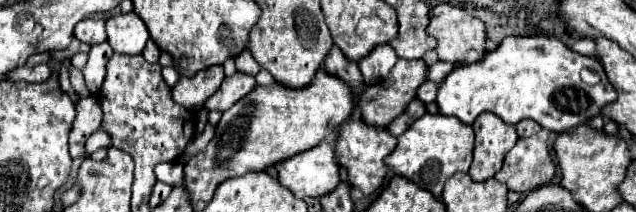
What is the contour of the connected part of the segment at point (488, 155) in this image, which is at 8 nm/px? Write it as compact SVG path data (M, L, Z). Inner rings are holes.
M482 113L474 121L476 147L468 175L474 181L486 181L502 169L504 155L516 145L518 135L512 125L506 125L494 113Z

